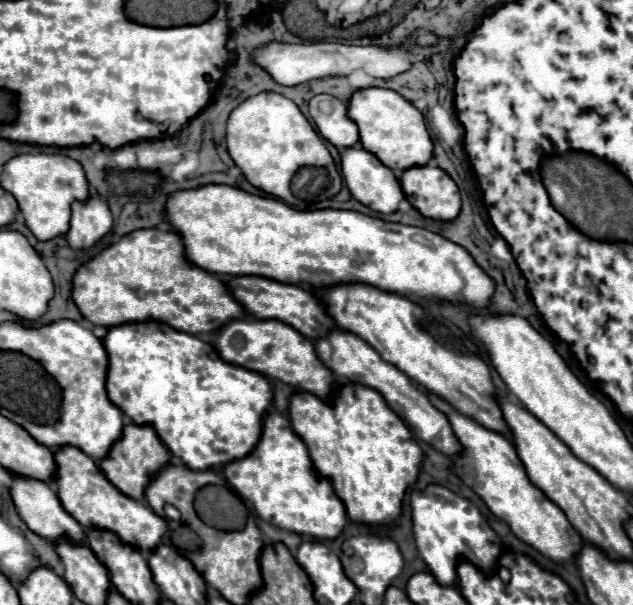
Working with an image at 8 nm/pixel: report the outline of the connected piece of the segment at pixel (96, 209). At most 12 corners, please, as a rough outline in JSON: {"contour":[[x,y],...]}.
{"contour":[[104,201],[72,205],[68,245],[90,249],[112,229]]}

